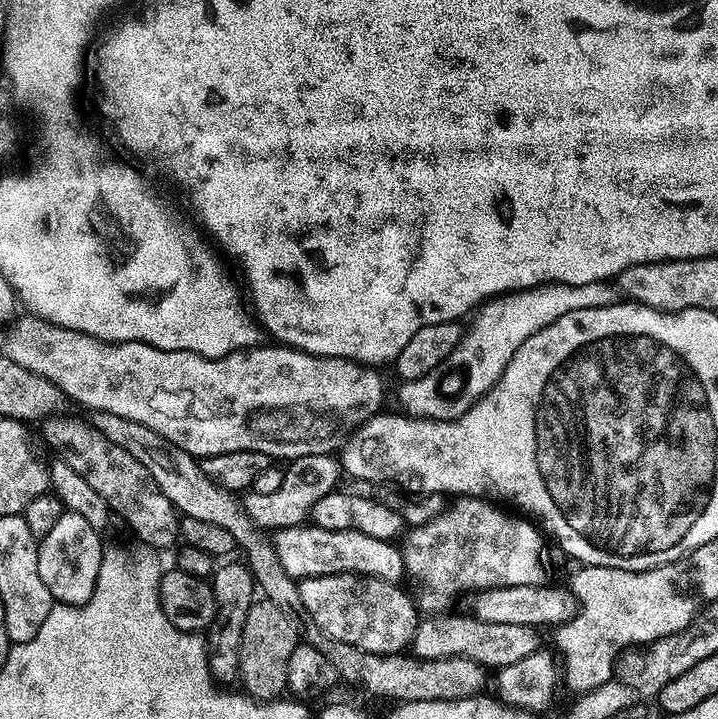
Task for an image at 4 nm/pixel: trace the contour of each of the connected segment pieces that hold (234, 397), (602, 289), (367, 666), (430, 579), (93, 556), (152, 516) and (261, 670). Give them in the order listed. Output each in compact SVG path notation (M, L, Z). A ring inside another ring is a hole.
M31 314L25 315L16 332L8 340L6 355L18 366L46 378L57 384L68 397L69 401L85 404L88 410L110 410L110 414L122 414L122 418L130 418L130 422L142 422L142 426L150 426L162 438L166 438L174 446L186 450L190 455L197 458L207 458L218 454L230 454L238 450L258 450L262 454L270 454L273 458L285 456L285 461L291 462L300 456L327 456L336 454L343 449L354 434L362 428L374 416L381 415L384 404L384 380L379 376L375 367L367 364L357 364L355 360L343 360L337 356L311 356L309 352L299 352L297 348L287 346L272 346L276 348L260 348L253 346L242 352L231 352L217 360L211 360L205 356L199 356L193 352L171 352L155 348L149 344L138 342L126 342L125 344L114 344L107 340L96 340L84 332L75 332L69 328L63 328L57 324L50 324Z
M607 283L583 284L543 284L537 288L527 288L521 292L510 292L497 296L485 303L475 313L476 329L465 335L461 345L452 353L451 363L456 363L456 373L448 372L445 376L433 374L423 380L407 381L408 408L407 415L421 420L431 420L434 414L441 420L455 420L464 415L469 408L500 381L500 376L506 370L510 358L528 338L538 334L546 326L558 322L562 314L570 314L574 310L590 310L604 308L613 303L614 296ZM456 381L456 389L449 396L444 396L451 390L448 382Z
M311 622L303 625L302 636L307 643L322 650L334 668L338 670L341 681L346 685L357 684L364 692L374 696L386 696L395 702L438 702L439 700L461 700L467 696L475 696L484 684L486 669L484 665L461 656L442 660L418 660L406 654L380 656L377 652L367 652L358 646L350 646L346 642L338 642L330 638Z
M460 498L455 503L438 519L411 529L408 542L402 546L411 575L413 572L426 587L444 596L464 592L467 588L479 590L545 583L545 537L531 519L513 514L484 498Z
M65 511L62 514L62 518L58 518L58 522L50 529L50 534L46 534L43 540L38 544L38 574L42 574L42 582L46 582L46 590L50 590L53 601L58 604L75 604L77 606L84 604L91 598L96 589L96 583L98 582L98 570L102 566L102 554L105 550L105 545L100 544L102 539L101 533L94 530L94 526L90 526L90 522L86 522L86 518L82 518L82 514L74 514L70 511Z
M61 414L49 418L43 421L42 428L53 444L62 451L60 453L67 454L68 465L78 470L78 474L82 474L82 478L86 478L86 482L90 482L90 486L94 486L94 490L98 490L98 494L106 498L109 509L115 515L117 512L136 531L138 539L145 540L152 548L168 548L172 543L177 543L180 540L181 517L170 498L162 494L158 482L150 478L150 470L146 470L146 466L142 466L138 458L126 454L126 450L110 450L108 440L102 438L102 434L98 434L98 430L94 430L87 419L74 420L67 416Z
M263 598L257 599L250 606L250 614L246 614L246 626L242 630L242 642L240 643L240 674L239 679L244 680L243 691L255 700L275 700L285 695L288 688L288 667L290 666L290 654L294 654L296 645L301 643L302 636L298 631L297 621L293 620L289 613L282 611L274 602Z

